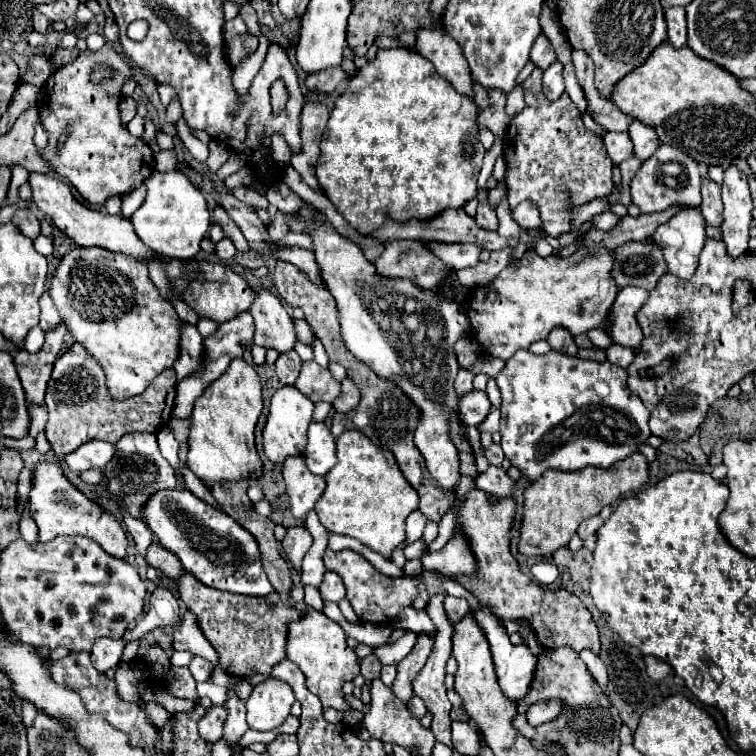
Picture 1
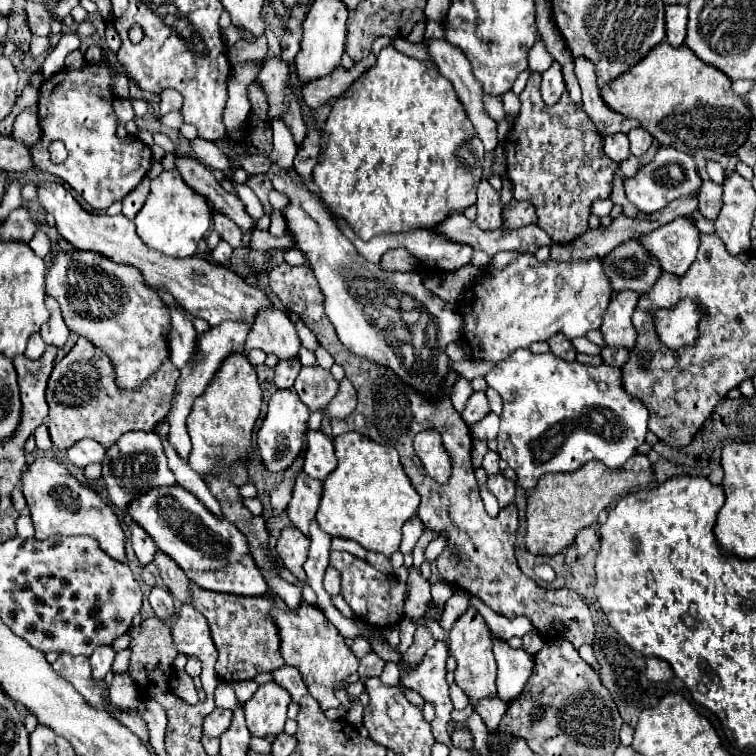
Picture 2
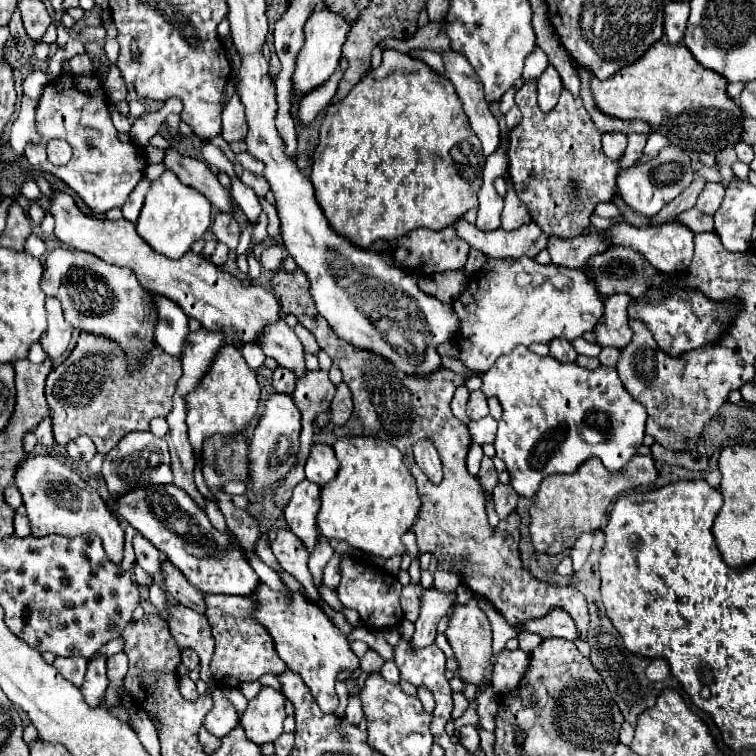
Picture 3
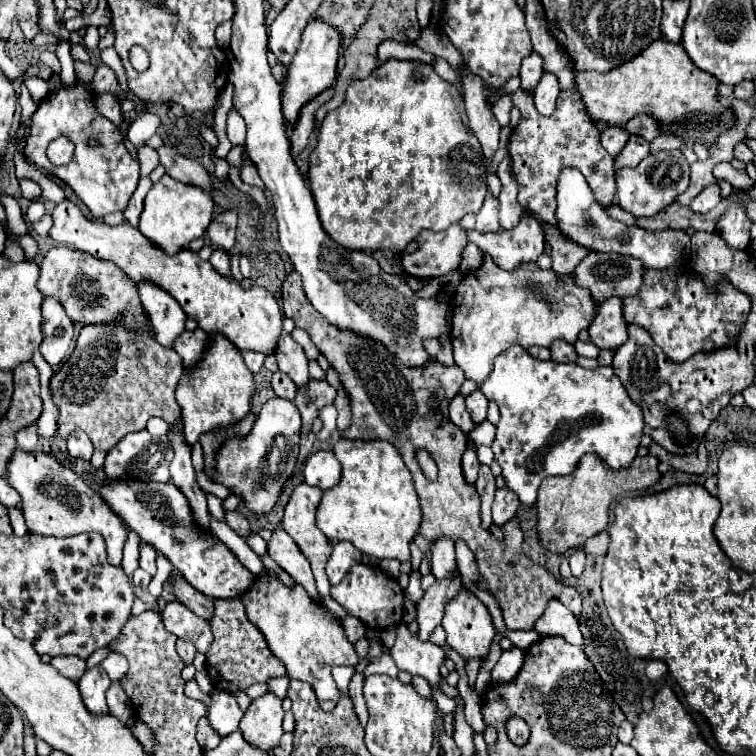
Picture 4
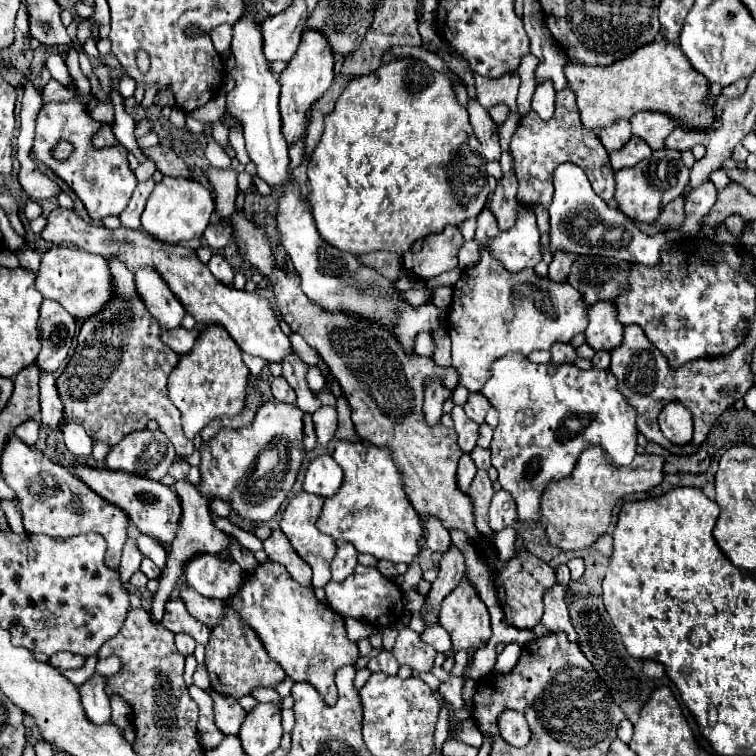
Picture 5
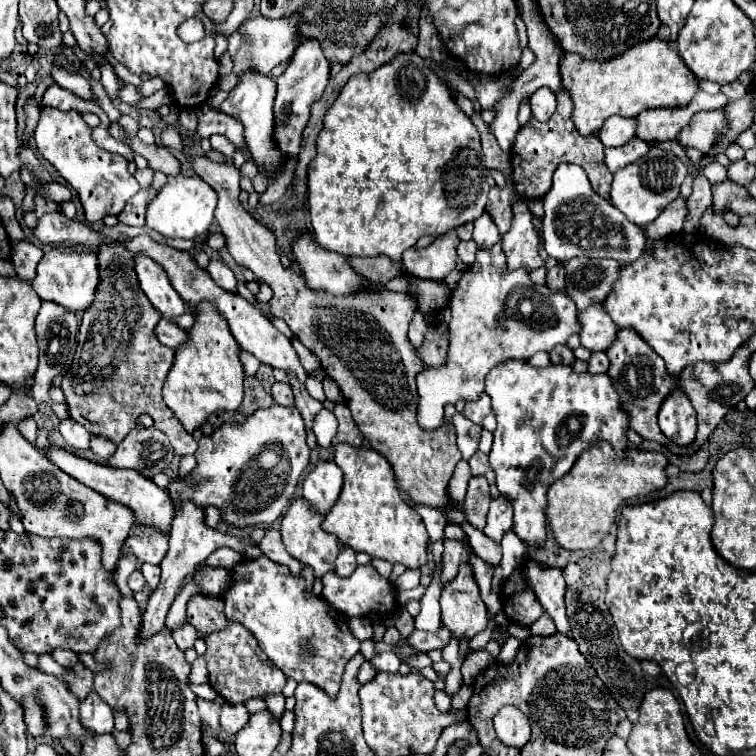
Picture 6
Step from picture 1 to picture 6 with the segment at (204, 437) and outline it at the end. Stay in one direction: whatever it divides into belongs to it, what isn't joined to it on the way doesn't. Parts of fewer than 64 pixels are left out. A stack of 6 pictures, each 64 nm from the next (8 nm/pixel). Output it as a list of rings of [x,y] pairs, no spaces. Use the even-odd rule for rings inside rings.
[[[200,304],[194,312],[196,324],[188,330],[188,344],[176,350],[172,372],[164,382],[164,402],[174,410],[184,430],[192,434],[198,430],[210,414],[218,410],[234,412],[242,404],[244,366],[240,364],[240,346],[228,330],[226,320],[216,312],[212,304]]]

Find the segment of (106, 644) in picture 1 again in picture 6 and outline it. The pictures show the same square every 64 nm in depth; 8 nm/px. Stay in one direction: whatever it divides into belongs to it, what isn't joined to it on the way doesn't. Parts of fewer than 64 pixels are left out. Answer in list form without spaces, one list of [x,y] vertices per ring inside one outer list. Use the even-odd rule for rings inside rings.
[[[90,692],[80,704],[80,722],[94,734],[112,732],[114,730],[114,712],[100,700],[98,692]]]

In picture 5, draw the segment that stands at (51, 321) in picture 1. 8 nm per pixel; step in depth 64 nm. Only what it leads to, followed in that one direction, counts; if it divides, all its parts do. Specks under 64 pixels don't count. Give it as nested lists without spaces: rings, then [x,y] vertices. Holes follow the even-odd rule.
[[[44,300],[38,326],[42,348],[36,364],[44,372],[56,372],[68,358],[68,350],[76,336],[76,320],[54,300]]]

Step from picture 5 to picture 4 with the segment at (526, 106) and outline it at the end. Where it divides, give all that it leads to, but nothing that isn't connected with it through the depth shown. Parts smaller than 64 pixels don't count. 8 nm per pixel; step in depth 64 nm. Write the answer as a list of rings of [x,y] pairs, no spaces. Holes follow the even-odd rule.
[[[532,52],[528,58],[522,60],[520,80],[524,90],[534,90],[542,74],[544,74],[544,62],[540,62],[540,56],[536,56],[536,52]]]

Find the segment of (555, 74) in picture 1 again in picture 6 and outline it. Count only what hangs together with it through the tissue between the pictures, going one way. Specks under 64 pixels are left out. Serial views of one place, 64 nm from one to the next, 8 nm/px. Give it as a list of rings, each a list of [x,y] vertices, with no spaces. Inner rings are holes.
[[[538,88],[532,96],[530,96],[530,108],[532,108],[532,116],[538,118],[540,122],[546,122],[554,110],[556,110],[556,96],[550,88]]]

